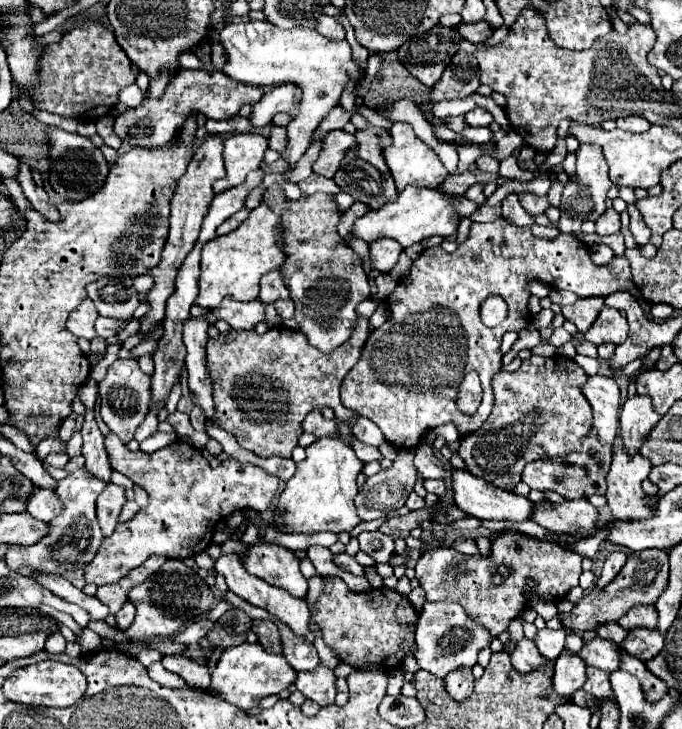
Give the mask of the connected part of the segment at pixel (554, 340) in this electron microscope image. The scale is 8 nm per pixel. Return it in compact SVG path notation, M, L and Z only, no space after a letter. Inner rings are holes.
M558 327L558 329L554 329L554 333L550 335L550 339L544 339L544 337L542 337L542 343L554 345L554 347L558 349L558 347L562 347L566 341L570 341L570 339L572 339L572 335L570 335L564 327Z

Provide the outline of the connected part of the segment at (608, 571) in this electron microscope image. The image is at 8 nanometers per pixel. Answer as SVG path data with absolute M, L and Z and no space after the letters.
M618 551L612 553L606 559L606 563L604 563L604 569L602 569L602 575L600 575L596 587L606 587L620 573L620 569L624 567L624 563L626 563L626 555L624 553L618 553Z

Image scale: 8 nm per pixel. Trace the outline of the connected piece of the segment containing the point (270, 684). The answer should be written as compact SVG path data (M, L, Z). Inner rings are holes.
M242 643L238 647L228 647L216 661L216 669L212 671L212 689L220 695L220 699L236 705L240 711L248 711L260 703L260 699L268 695L278 695L296 679L296 671L288 665L282 655L272 655L262 649L260 643Z

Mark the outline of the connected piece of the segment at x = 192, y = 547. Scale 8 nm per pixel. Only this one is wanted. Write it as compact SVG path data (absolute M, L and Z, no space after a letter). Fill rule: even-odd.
M110 433L106 437L106 451L114 471L124 473L128 479L140 485L148 493L150 503L140 509L132 521L118 523L116 531L102 539L94 561L90 561L84 571L86 583L94 585L120 581L150 555L186 559L202 553L212 543L218 521L235 511L252 509L262 513L270 509L278 489L276 475L236 459L220 463L216 469L212 469L200 449L182 441L170 443L164 449L148 455L142 451L130 451L114 433Z

